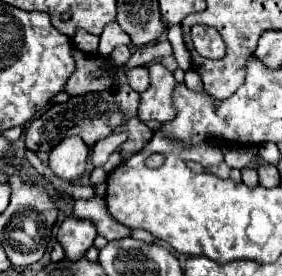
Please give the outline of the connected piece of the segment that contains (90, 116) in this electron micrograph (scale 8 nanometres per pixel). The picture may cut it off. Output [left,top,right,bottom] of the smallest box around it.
[26,90,122,152]

